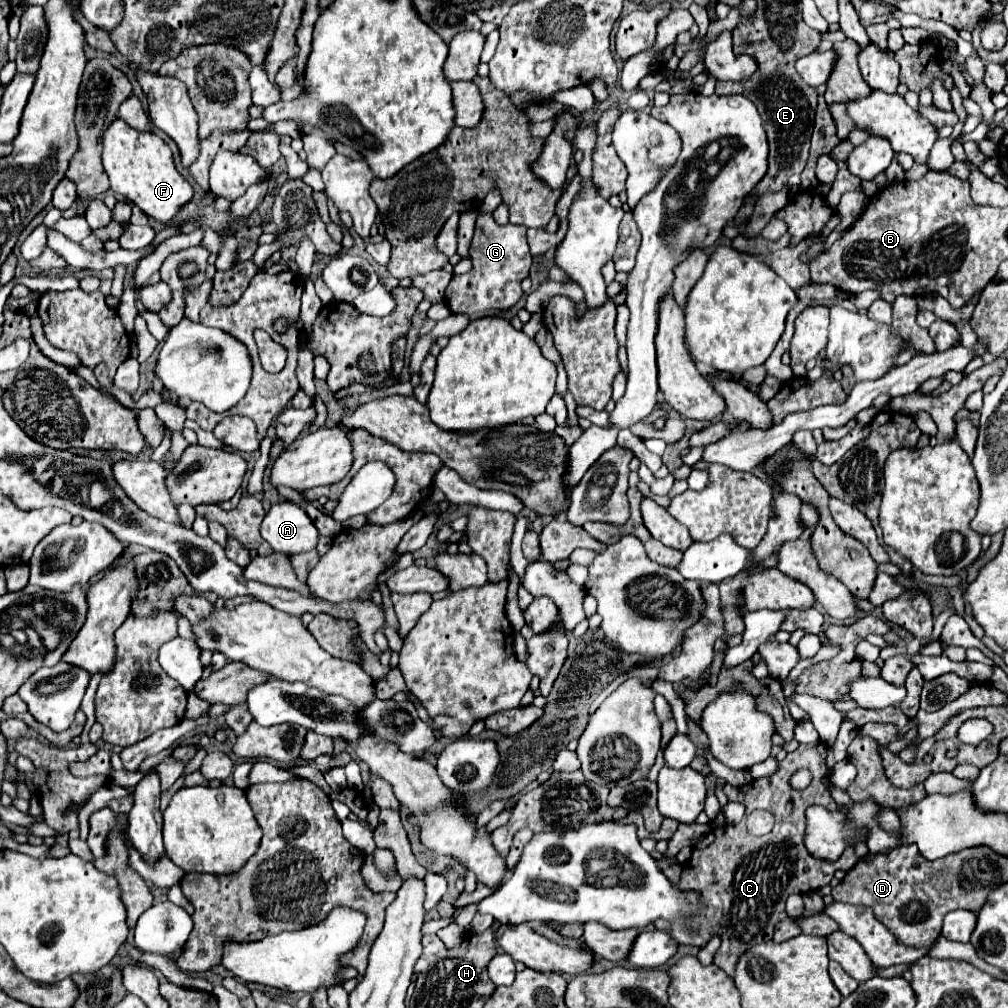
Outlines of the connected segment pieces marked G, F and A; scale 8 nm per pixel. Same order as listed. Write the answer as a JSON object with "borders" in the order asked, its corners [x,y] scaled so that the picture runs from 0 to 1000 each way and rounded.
{"borders":[[[[475,211],[471,233],[465,245],[465,255],[469,259],[469,267],[461,273],[449,273],[447,281],[443,283],[443,305],[449,311],[463,311],[465,314],[477,314],[487,309],[499,309],[509,305],[519,289],[517,277],[525,273],[529,255],[523,243],[523,227],[519,223],[493,223],[487,211]]],[[[116,116],[102,130],[100,142],[102,166],[108,174],[110,189],[120,193],[120,197],[138,203],[138,207],[148,215],[166,221],[170,215],[174,215],[176,207],[191,195],[191,186],[172,164],[170,148],[154,132],[132,128],[120,116]]],[[[289,497],[269,501],[261,519],[259,533],[271,547],[291,551],[311,547],[316,539],[316,529],[307,511]]]]}

